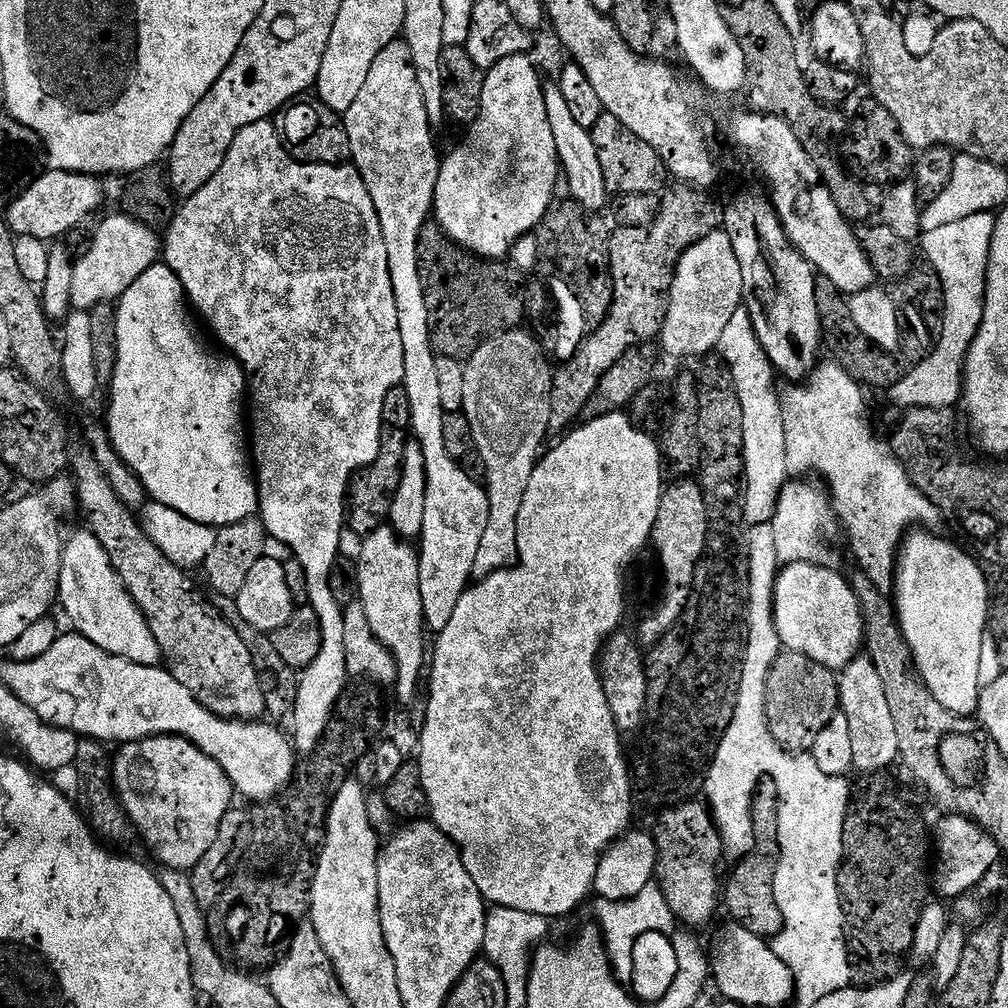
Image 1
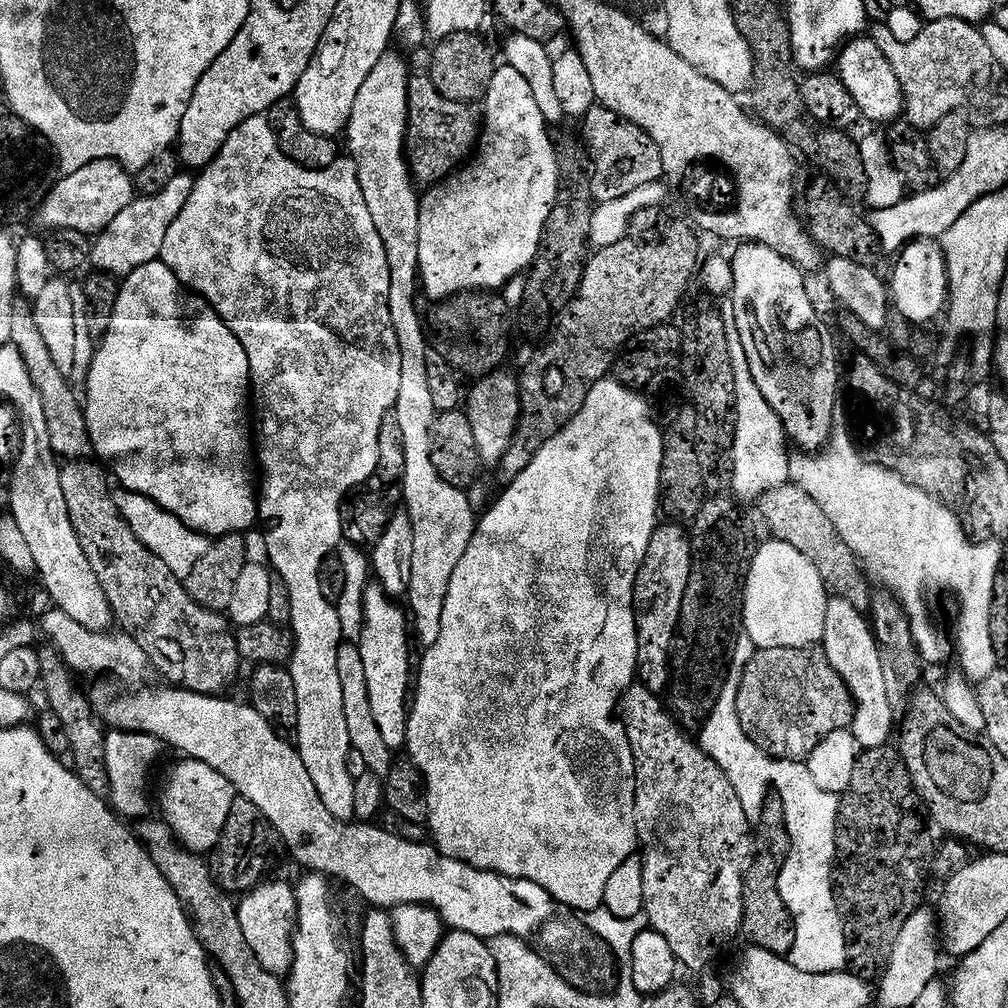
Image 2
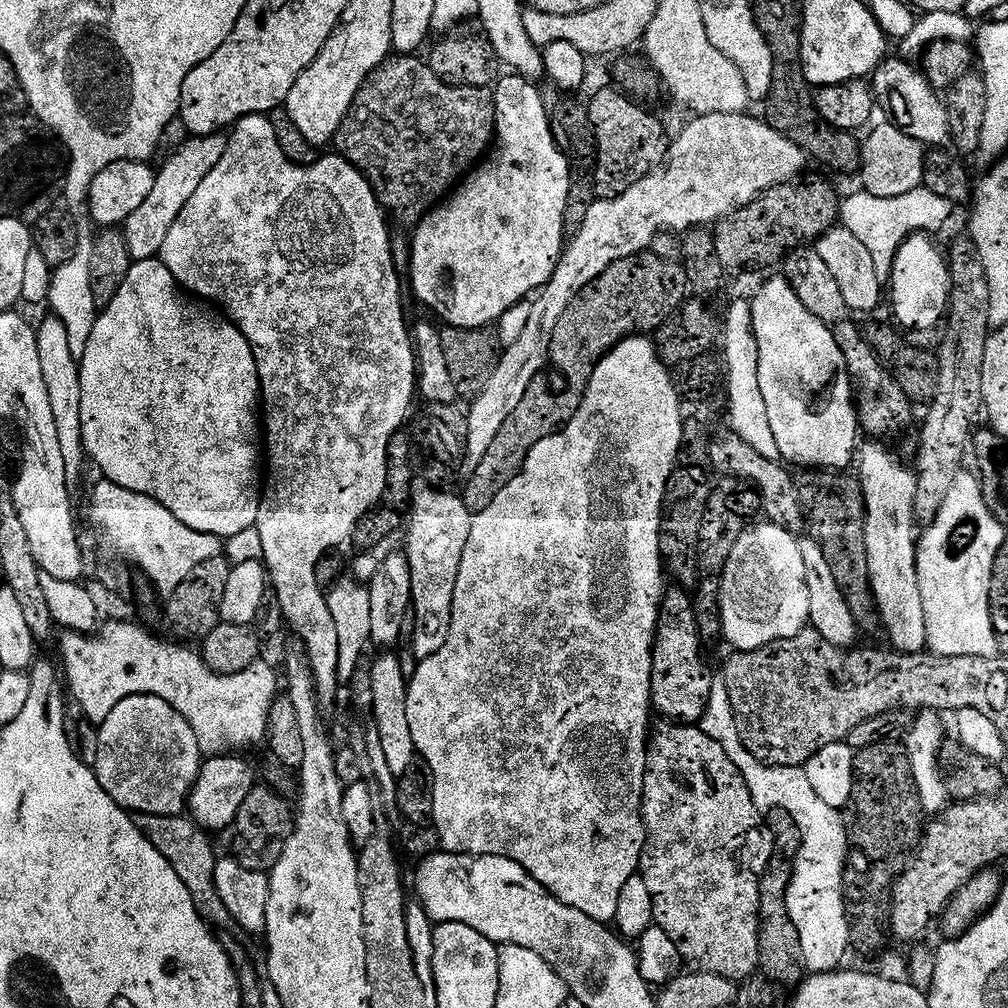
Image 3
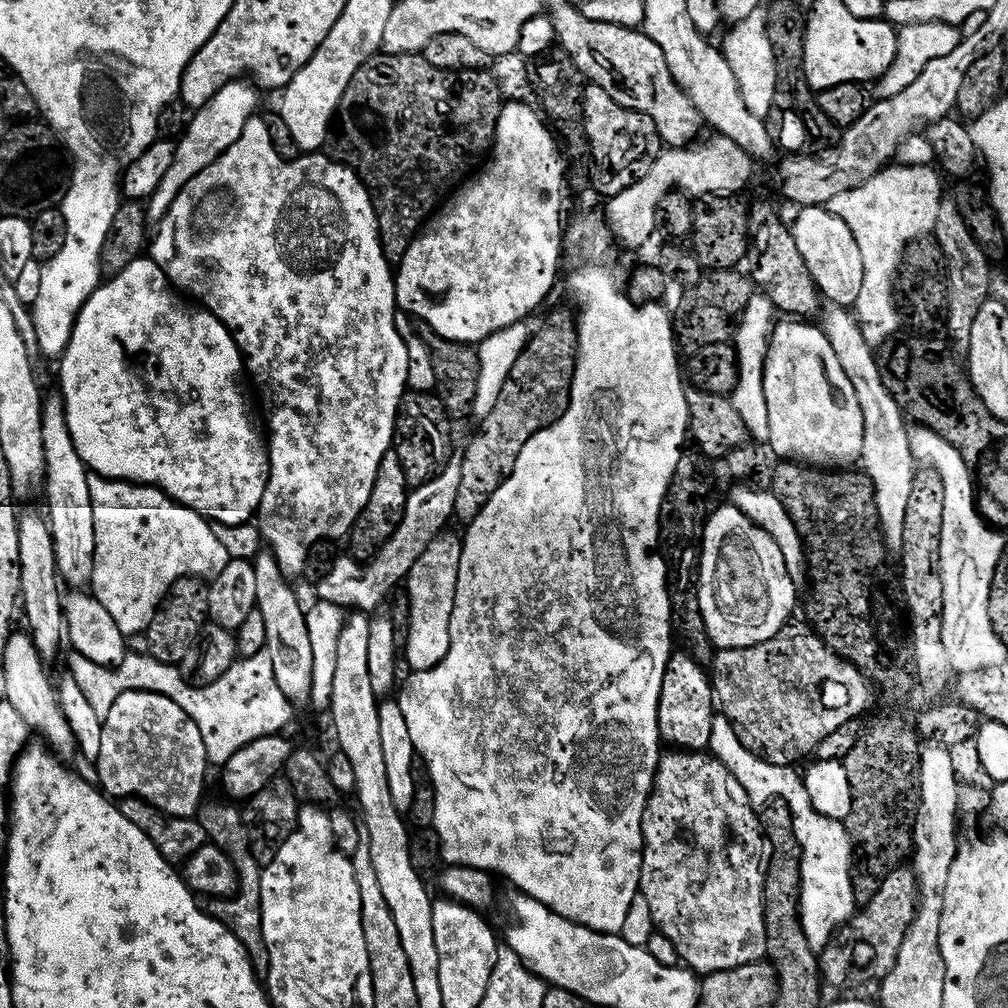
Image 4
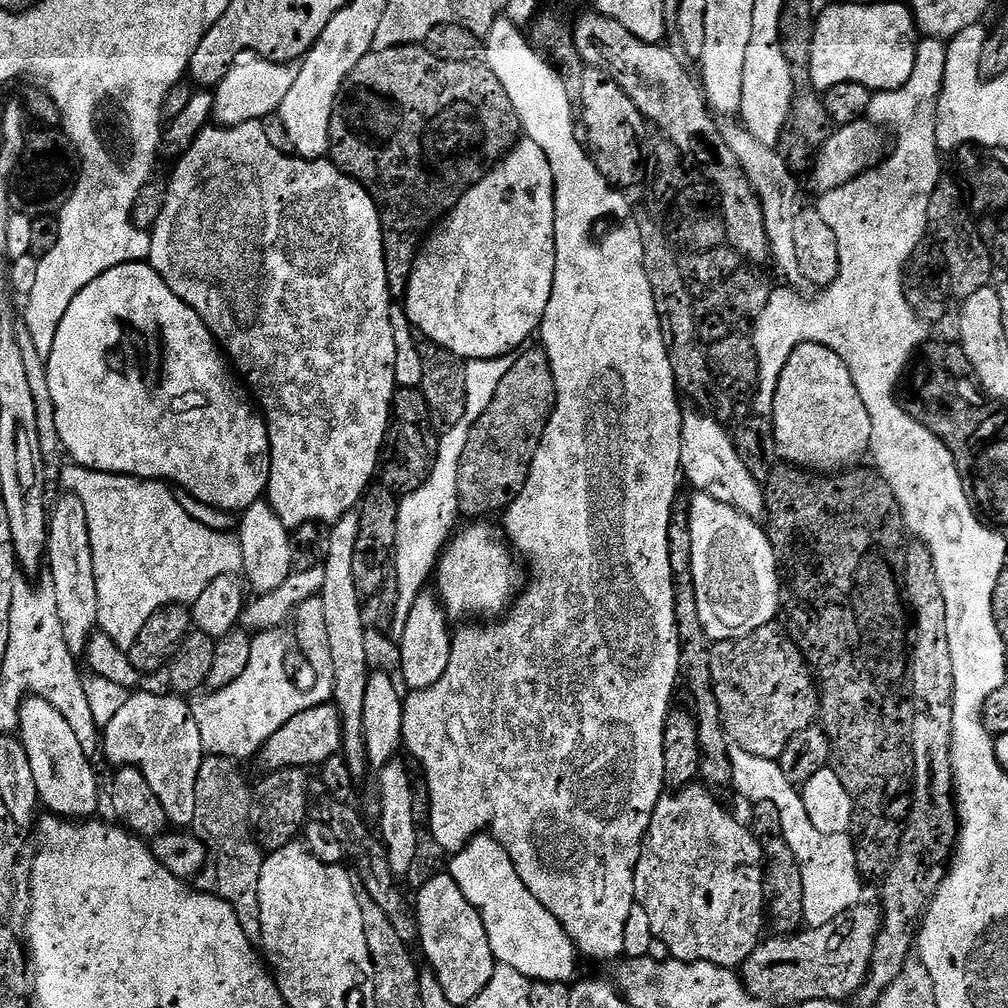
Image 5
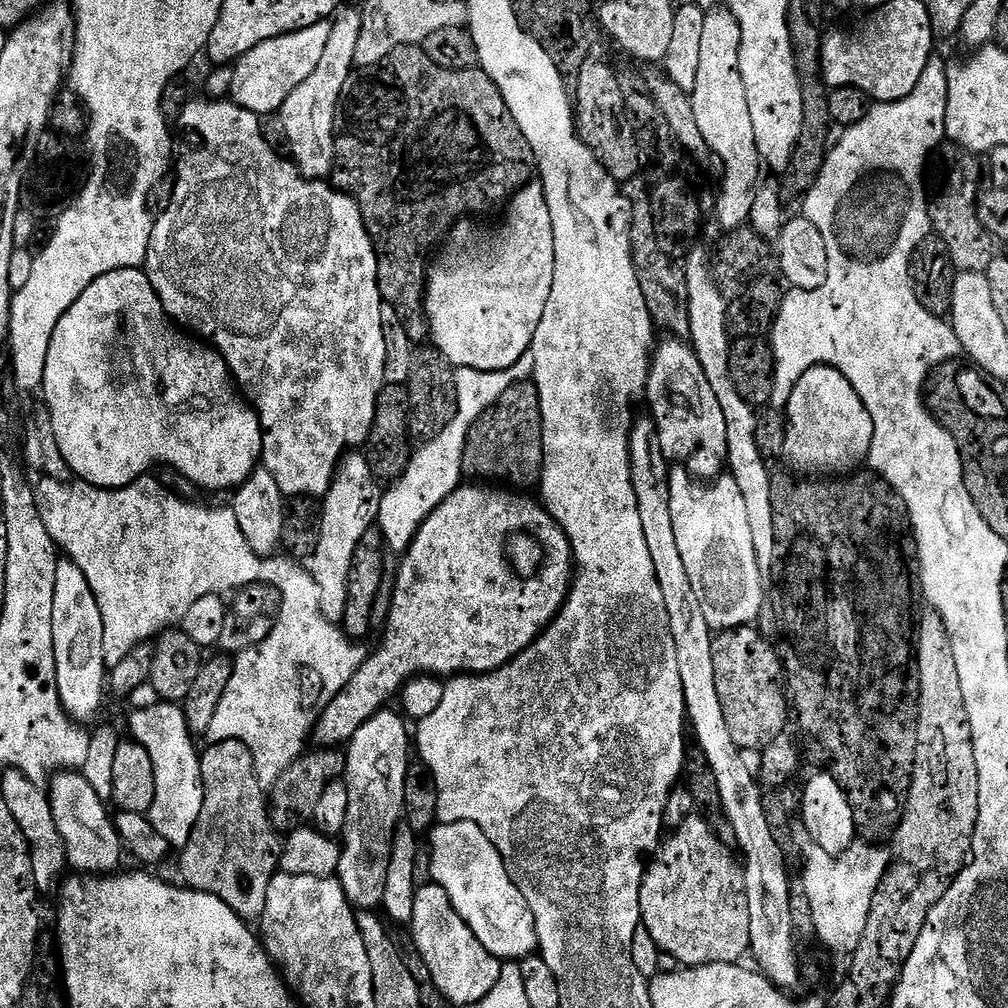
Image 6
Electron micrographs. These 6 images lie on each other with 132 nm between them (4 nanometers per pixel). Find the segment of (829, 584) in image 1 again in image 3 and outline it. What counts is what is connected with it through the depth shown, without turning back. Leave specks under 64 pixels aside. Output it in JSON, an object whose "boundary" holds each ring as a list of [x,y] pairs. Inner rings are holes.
{"boundary":[[[757,523],[741,532],[724,567],[718,572],[718,619],[722,636],[733,644],[733,649],[741,652],[773,644],[776,640],[794,638],[794,634],[803,632],[809,623],[810,600],[806,594],[804,563],[797,537],[792,537],[795,535],[789,529],[778,524],[763,523]]]}

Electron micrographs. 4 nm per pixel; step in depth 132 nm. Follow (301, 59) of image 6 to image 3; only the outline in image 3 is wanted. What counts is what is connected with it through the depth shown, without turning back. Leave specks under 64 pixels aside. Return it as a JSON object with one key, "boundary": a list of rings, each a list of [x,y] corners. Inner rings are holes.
{"boundary":[[[223,135],[192,136],[165,162],[156,172],[154,190],[150,190],[150,198],[130,214],[130,218],[122,225],[122,233],[129,254],[133,261],[150,260],[159,257],[162,242],[166,242],[166,234],[170,234],[170,226],[182,214],[182,206],[190,202],[190,197],[198,186],[202,186],[202,178],[214,170],[214,166],[222,158],[226,140]]]}

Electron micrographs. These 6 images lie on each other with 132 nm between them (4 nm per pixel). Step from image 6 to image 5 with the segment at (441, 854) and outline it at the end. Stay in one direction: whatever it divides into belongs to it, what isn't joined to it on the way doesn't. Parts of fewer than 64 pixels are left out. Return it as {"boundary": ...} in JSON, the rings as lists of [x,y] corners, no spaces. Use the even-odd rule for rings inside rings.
{"boundary":[[[481,834],[468,841],[459,852],[451,857],[452,868],[450,874],[454,882],[458,882],[458,890],[466,894],[466,902],[478,910],[482,918],[482,926],[486,926],[486,938],[490,938],[490,950],[495,954],[497,961],[522,974],[529,982],[541,980],[542,982],[562,982],[568,984],[575,981],[576,960],[578,961],[578,949],[573,940],[566,934],[564,927],[530,894],[530,890],[522,882],[522,878],[512,865],[510,854],[487,834]]]}

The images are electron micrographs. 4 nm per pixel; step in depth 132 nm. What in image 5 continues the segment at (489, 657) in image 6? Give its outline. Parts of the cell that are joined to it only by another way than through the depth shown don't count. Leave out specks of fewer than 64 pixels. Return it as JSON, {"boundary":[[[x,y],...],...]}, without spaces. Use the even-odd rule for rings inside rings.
{"boundary":[[[491,523],[469,524],[472,525],[469,528],[461,527],[448,541],[448,547],[441,552],[434,573],[434,584],[436,580],[440,587],[438,599],[444,605],[447,619],[452,622],[468,622],[471,616],[503,617],[526,583],[526,572],[517,553],[501,539],[498,532],[496,537],[495,530],[488,525]],[[329,702],[302,710],[302,714],[294,714],[286,726],[282,726],[261,746],[258,763],[264,774],[287,768],[316,770],[330,758],[341,755],[343,746],[342,717],[335,703]]]}

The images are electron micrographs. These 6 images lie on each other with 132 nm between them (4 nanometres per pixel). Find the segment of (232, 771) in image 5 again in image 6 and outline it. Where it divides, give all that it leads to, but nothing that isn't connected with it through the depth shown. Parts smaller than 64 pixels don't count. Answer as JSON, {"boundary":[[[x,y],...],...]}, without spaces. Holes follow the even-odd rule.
{"boundary":[[[237,740],[209,743],[207,747],[200,752],[200,773],[204,783],[202,814],[198,814],[190,842],[186,842],[179,853],[183,883],[195,892],[214,894],[214,898],[226,902],[226,906],[230,906],[230,910],[234,910],[234,914],[238,914],[241,920],[256,922],[266,910],[266,890],[270,890],[270,882],[280,866],[282,836],[268,816],[268,796],[258,782],[252,751]]]}

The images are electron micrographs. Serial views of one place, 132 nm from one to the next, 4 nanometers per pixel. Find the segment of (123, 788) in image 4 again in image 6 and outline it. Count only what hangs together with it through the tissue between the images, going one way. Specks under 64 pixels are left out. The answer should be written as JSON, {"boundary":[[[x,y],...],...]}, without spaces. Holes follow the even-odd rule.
{"boundary":[[[160,701],[154,706],[135,709],[131,714],[129,735],[146,747],[155,768],[154,804],[146,815],[169,846],[182,848],[190,842],[190,834],[194,834],[204,805],[197,741],[188,728],[183,707],[177,703]]]}

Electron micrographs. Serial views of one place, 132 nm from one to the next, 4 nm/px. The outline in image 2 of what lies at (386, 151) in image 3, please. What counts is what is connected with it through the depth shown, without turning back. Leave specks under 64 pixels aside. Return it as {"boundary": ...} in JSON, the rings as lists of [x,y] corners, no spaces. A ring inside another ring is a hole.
{"boundary":[[[431,75],[409,79],[406,152],[417,185],[431,186],[447,180],[473,155],[481,131],[482,112],[476,104],[446,98],[434,86]]]}

